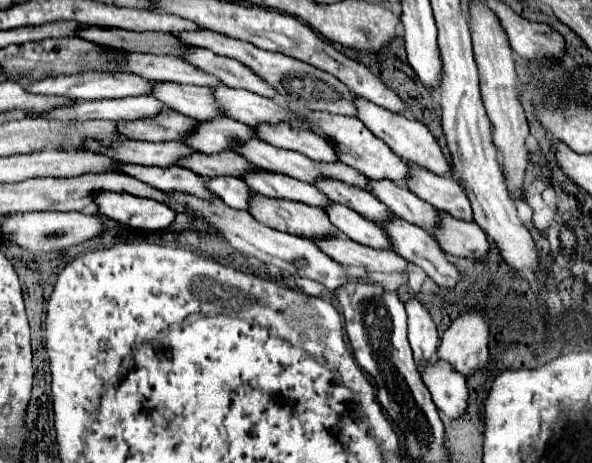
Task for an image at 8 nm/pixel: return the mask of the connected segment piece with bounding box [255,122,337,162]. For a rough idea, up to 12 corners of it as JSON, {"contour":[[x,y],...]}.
{"contour":[[263,122],[257,138],[315,162],[337,162],[327,138],[287,122]]}

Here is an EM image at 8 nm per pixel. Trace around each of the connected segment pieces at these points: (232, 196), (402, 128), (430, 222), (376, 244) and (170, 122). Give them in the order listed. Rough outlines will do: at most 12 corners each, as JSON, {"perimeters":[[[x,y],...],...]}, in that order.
{"perimeters":[[[235,176],[205,178],[227,206],[247,210],[249,186]],[[355,98],[357,118],[401,160],[451,176],[425,124]],[[369,178],[373,196],[399,218],[425,230],[437,210],[387,178]],[[329,202],[329,222],[351,240],[389,248],[385,232],[371,220]],[[175,110],[117,122],[123,138],[183,140],[197,122]]]}

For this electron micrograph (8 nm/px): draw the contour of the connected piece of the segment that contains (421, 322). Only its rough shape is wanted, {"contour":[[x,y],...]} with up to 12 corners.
{"contour":[[405,302],[409,344],[421,366],[437,356],[437,328],[427,306]]}

